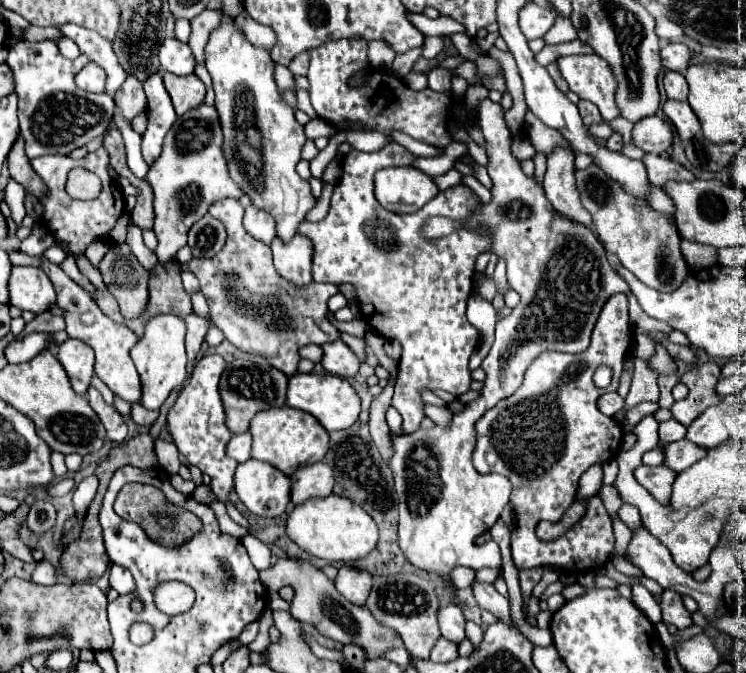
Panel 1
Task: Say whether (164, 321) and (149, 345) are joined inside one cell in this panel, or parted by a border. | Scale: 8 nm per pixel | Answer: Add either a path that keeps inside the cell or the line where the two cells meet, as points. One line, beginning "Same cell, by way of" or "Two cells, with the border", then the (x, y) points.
Same cell, by way of (157, 334)

